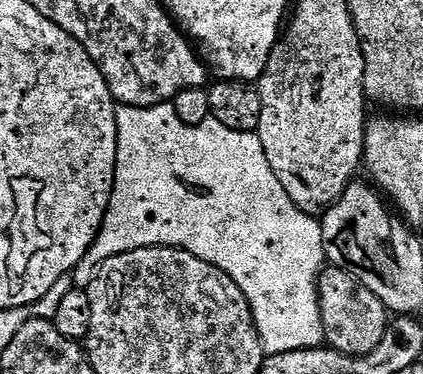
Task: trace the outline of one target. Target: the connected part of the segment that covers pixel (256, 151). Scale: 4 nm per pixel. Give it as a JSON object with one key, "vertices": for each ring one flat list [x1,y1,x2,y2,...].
{"vertices":[[172,104,159,106,122,106,117,107,117,163,115,164,115,180,109,207,105,213,105,219,96,240,91,244,87,252,85,262,90,267,102,266,111,256,119,256,123,252,135,252,139,248,151,248,152,246,174,246,180,250,191,252,191,256,199,256,199,260,207,260,207,264,215,264,247,296,251,304,253,319,257,325,257,335,261,337,261,347,266,355,278,354,279,352,295,352,296,350,315,350,325,342,325,329,323,328,323,316,321,305,317,295,317,279,322,270,326,269,327,259,323,248,323,232,321,223,312,214,305,214,291,200,291,196,279,184,279,176,267,162,267,152,263,152,263,144,256,132,235,132,223,124,219,124,212,116,198,126,188,126,179,120]]}

